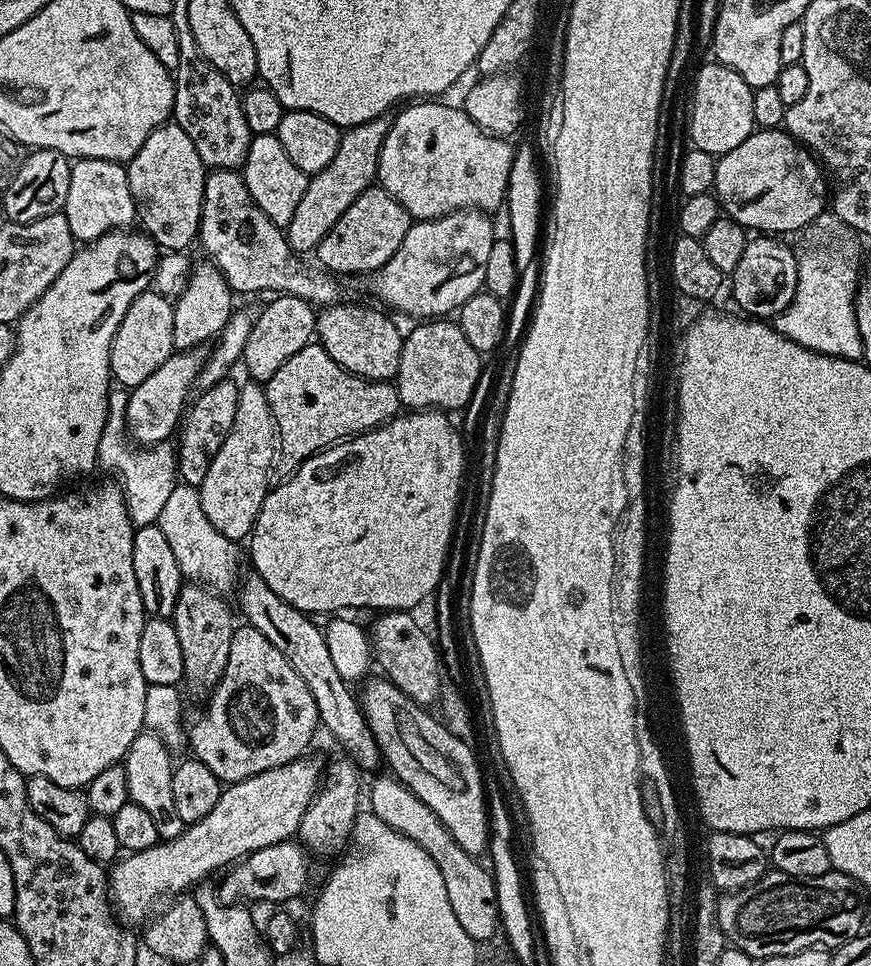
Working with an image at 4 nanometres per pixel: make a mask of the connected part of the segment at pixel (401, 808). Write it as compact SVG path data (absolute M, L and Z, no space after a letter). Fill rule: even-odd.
M391 774L385 776L377 775L376 781L372 784L372 789L367 789L366 800L370 803L370 811L386 826L390 826L396 832L400 832L406 838L418 842L430 858L434 858L434 866L442 870L442 882L446 886L446 894L450 897L450 907L454 910L454 918L462 925L462 930L470 934L470 938L477 942L488 940L492 935L498 932L499 907L496 904L496 884L493 873L487 867L485 869L479 863L477 857L472 856L450 834L450 830L444 828L444 824L422 802L418 797L408 789L401 780L396 779Z

